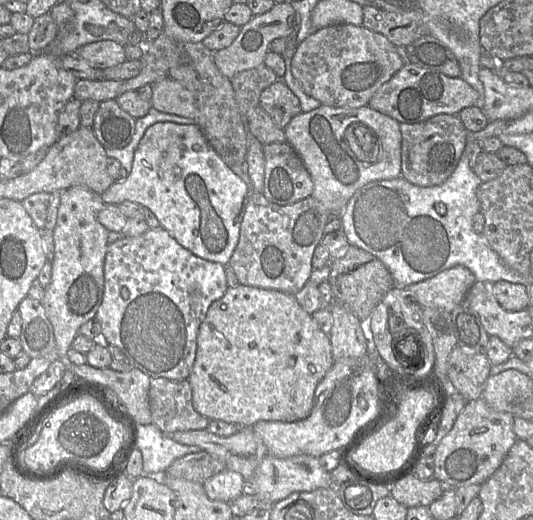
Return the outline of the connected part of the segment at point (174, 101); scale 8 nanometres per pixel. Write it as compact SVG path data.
M171 77L152 84L151 106L160 112L186 118L195 117L193 94Z

